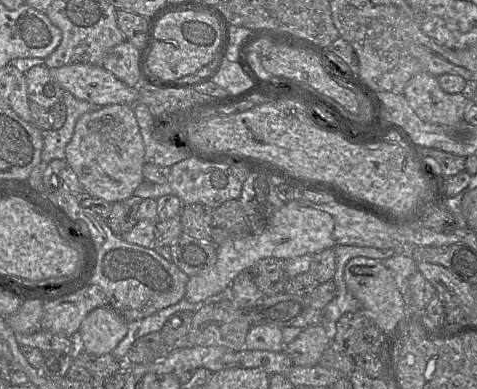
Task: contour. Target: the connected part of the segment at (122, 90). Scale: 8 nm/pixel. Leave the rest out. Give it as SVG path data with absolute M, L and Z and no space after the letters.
M71 63L49 68L49 72L65 91L97 106L134 105L138 101L138 88L128 87L102 65Z

